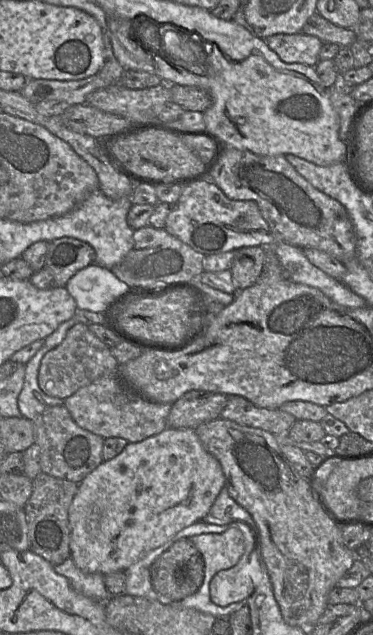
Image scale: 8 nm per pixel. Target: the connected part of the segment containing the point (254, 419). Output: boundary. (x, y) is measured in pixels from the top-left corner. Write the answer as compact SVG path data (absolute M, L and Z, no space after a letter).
M229 396L220 417L273 435L288 432L296 421L293 415L281 409L260 408L241 396Z

